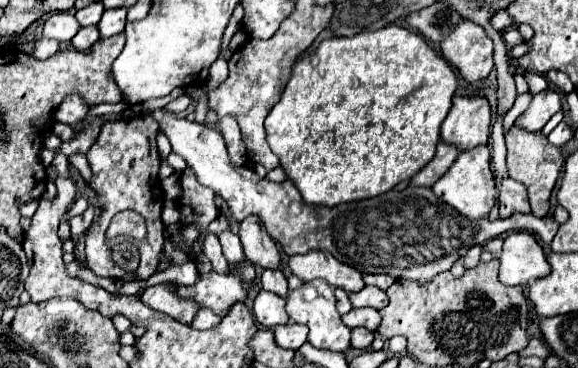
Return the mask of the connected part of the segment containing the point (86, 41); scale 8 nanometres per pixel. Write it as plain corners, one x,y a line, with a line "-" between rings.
82,27
74,37
72,37
72,47
78,51
88,51
96,41
100,39
96,27

